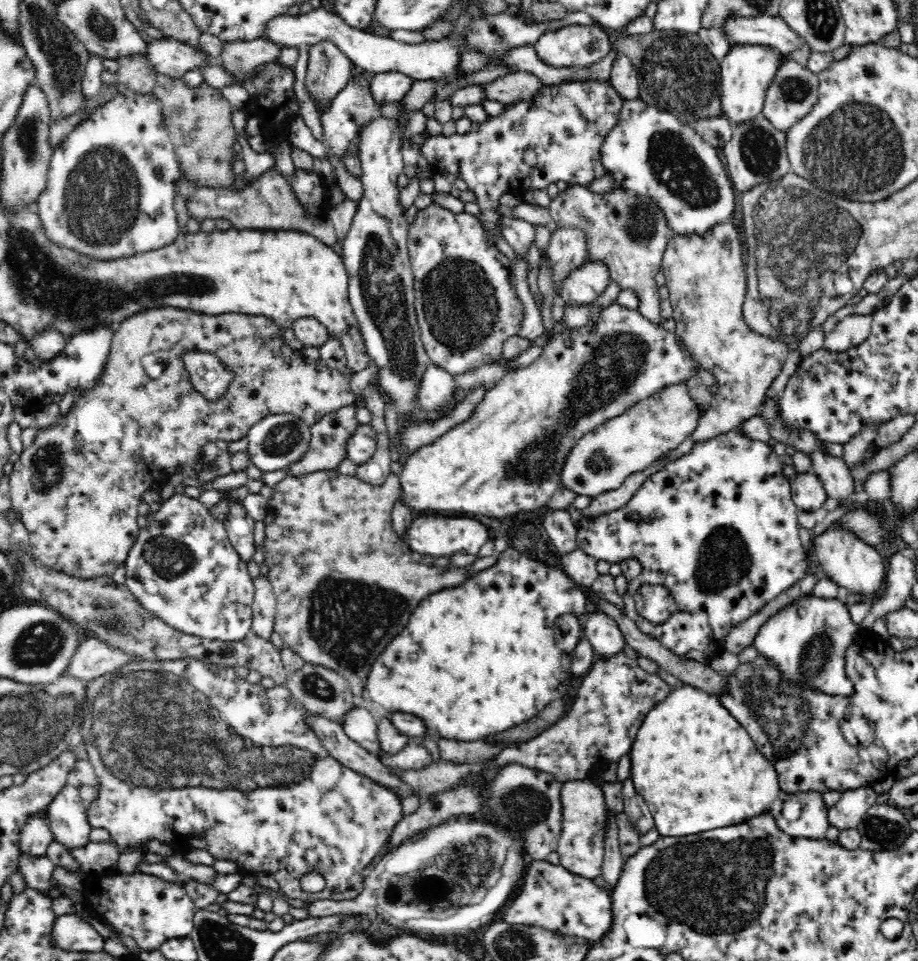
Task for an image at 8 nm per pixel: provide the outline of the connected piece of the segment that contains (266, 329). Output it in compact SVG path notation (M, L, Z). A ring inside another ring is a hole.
M170 307L158 308L154 310L146 310L145 313L136 314L129 320L122 321L116 331L112 332L113 336L110 340L110 350L106 356L106 362L102 366L102 374L99 378L87 387L72 404L70 410L66 410L64 416L59 416L56 424L52 428L39 429L34 441L28 448L22 450L19 458L13 463L13 472L10 475L10 496L11 511L14 515L18 515L19 521L29 534L31 543L31 554L40 563L44 563L49 569L61 571L66 575L78 578L83 581L100 580L100 578L110 578L113 576L116 568L120 563L126 561L129 550L136 542L136 538L140 536L140 528L138 528L138 506L142 502L142 494L152 490L152 488L163 485L168 476L176 472L178 466L182 464L192 464L199 462L204 452L204 446L208 442L234 442L247 436L248 431L260 422L263 418L273 414L294 414L301 421L304 421L309 427L316 424L318 420L324 418L327 414L340 410L345 406L352 405L355 402L354 393L350 389L348 378L341 373L340 370L330 368L327 363L318 358L305 358L300 350L293 350L286 345L284 341L285 329L278 326L274 320L264 316L247 316L246 314L218 314L218 316L208 316L206 314L194 313L181 309L172 309ZM159 350L166 350L166 360L164 360L164 370L158 378L148 376L148 372L142 366L144 356L150 356ZM190 351L204 351L204 353L212 353L216 355L220 363L224 365L226 370L232 373L232 380L226 386L226 390L222 392L222 396L218 396L216 400L208 400L203 394L200 394L192 384L190 373L185 366L183 357Z

